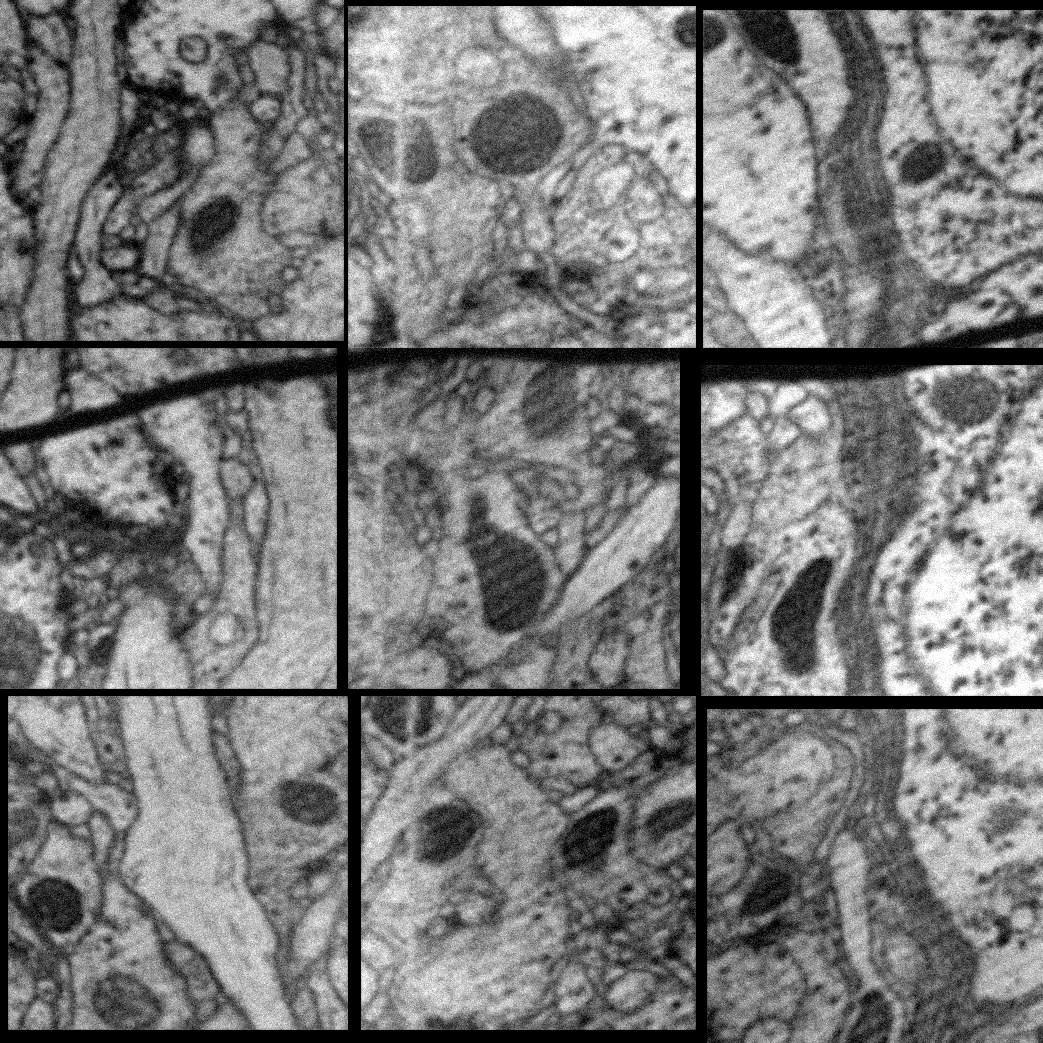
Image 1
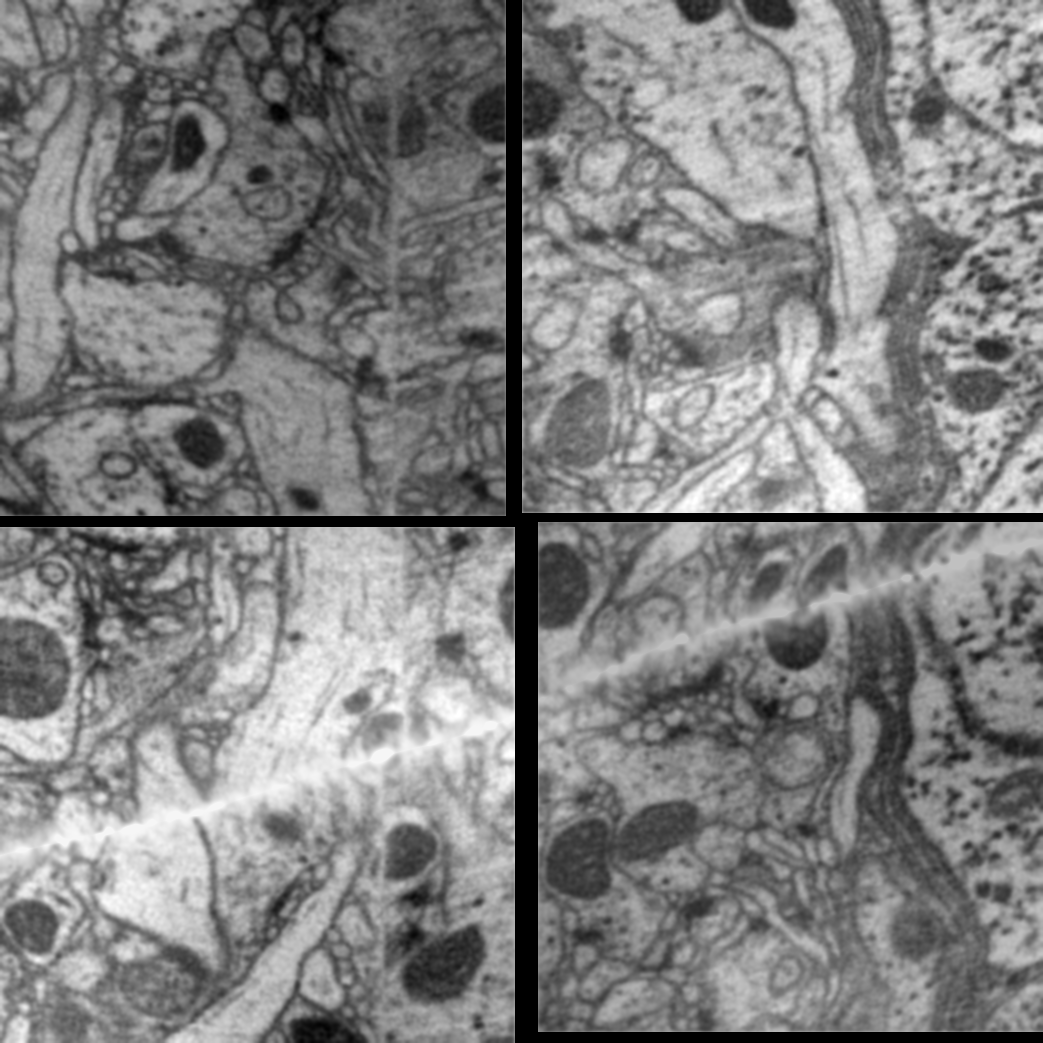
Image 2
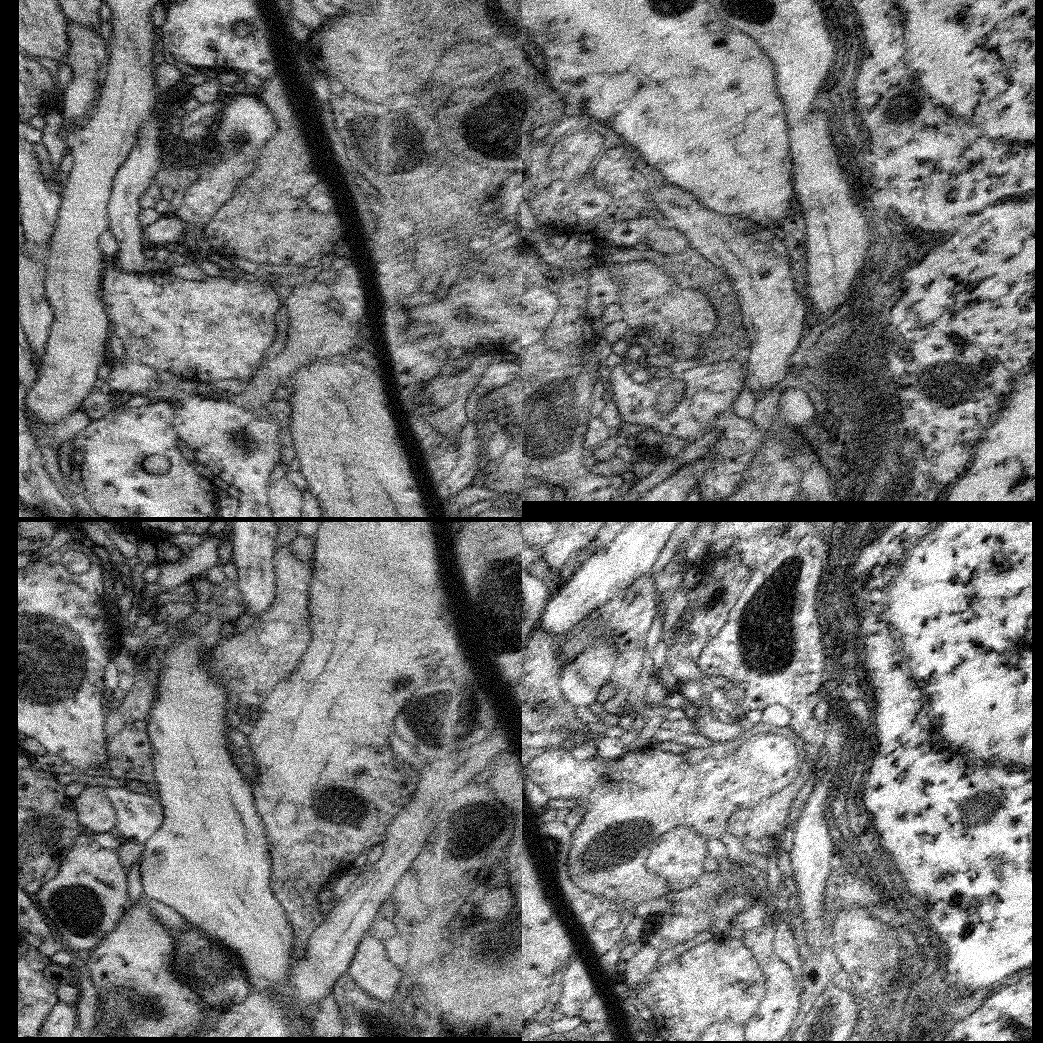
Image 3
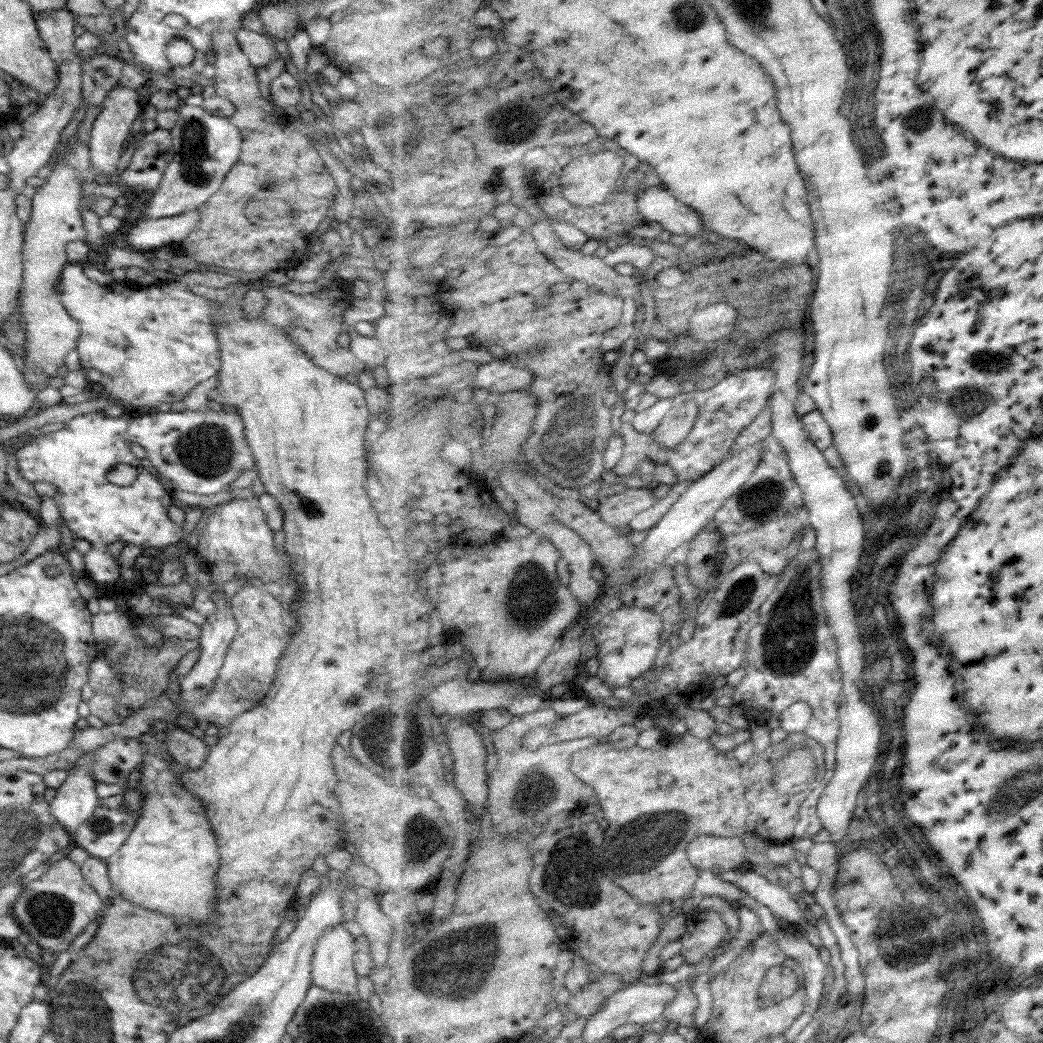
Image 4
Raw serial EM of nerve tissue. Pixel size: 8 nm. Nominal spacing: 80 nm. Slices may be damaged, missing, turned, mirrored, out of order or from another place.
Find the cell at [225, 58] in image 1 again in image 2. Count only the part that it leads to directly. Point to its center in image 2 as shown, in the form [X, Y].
[181, 4]

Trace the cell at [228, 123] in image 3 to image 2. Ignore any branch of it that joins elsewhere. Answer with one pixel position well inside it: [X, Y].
[195, 134]

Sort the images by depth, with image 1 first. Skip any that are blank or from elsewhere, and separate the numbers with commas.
1, 3, 2, 4

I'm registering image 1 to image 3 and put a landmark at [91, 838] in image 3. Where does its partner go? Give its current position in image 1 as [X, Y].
[68, 829]

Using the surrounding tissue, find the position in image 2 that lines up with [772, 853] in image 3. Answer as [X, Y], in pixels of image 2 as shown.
[807, 841]

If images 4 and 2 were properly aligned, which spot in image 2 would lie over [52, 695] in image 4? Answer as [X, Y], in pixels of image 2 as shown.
[55, 697]

